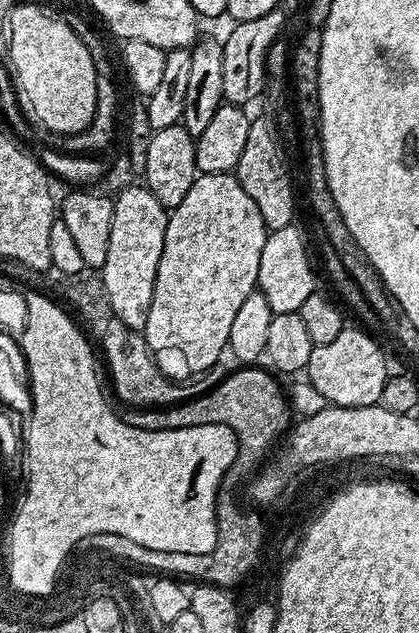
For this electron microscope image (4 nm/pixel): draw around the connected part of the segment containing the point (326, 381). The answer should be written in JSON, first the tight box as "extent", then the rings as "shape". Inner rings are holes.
{"extent":[306,326,388,408],"shape":[[[345,326],[342,334],[334,342],[326,342],[313,347],[306,377],[312,388],[321,396],[321,401],[338,408],[357,408],[379,404],[382,390],[388,381],[388,363],[384,352],[376,345],[372,336],[352,326]]]}

